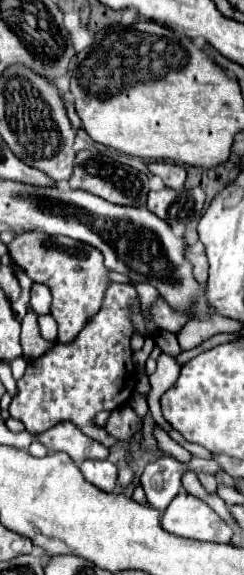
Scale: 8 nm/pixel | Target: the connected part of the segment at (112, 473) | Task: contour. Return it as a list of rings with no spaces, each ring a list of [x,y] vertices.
[[[85,460],[81,462],[81,472],[83,476],[95,484],[97,488],[105,492],[115,490],[115,480],[117,480],[117,466],[109,460]]]

